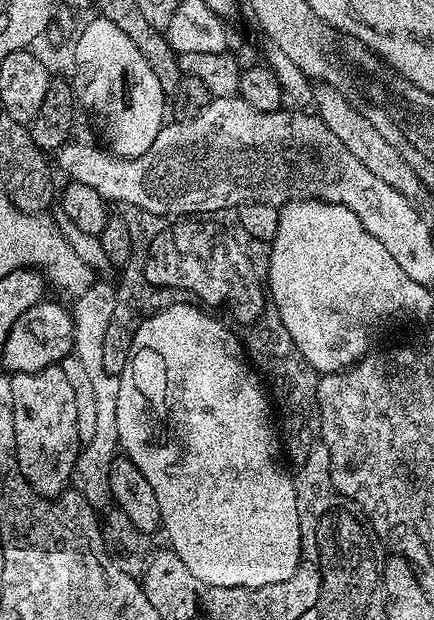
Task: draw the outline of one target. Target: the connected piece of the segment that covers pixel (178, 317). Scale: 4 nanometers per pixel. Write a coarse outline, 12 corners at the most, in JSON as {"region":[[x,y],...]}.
{"region":[[200,306],[144,316],[118,438],[208,588],[300,565],[259,384]]}

